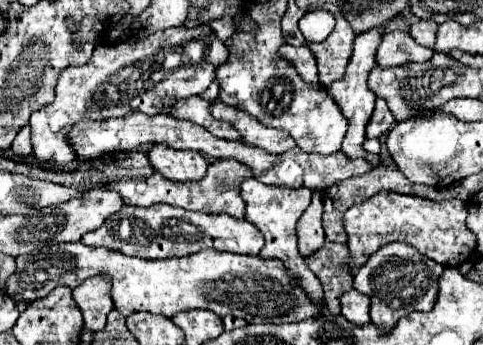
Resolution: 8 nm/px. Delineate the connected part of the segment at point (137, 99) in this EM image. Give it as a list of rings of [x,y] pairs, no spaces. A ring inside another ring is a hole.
[[[209,25],[193,29],[171,27],[145,39],[129,37],[117,45],[97,45],[95,55],[87,65],[61,71],[55,101],[31,115],[33,155],[41,165],[73,163],[75,151],[67,139],[73,123],[83,117],[107,119],[127,115],[129,111],[157,115],[179,99],[201,95],[215,79],[217,67],[221,67],[227,57],[227,45]]]

